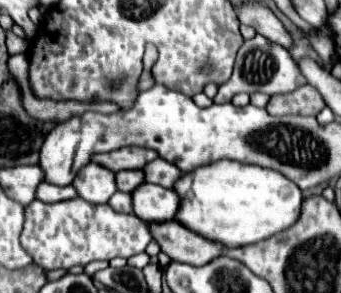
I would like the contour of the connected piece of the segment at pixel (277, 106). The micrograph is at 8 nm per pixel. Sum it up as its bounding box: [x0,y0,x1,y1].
[265,86,325,116]

